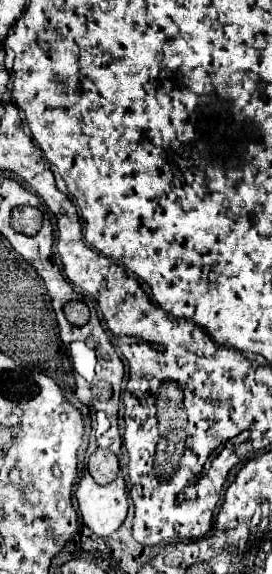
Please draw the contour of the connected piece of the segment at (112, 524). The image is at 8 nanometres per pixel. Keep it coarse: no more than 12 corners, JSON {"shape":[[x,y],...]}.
{"shape":[[121,472],[111,484],[77,486],[83,522],[107,538],[128,512]]}

